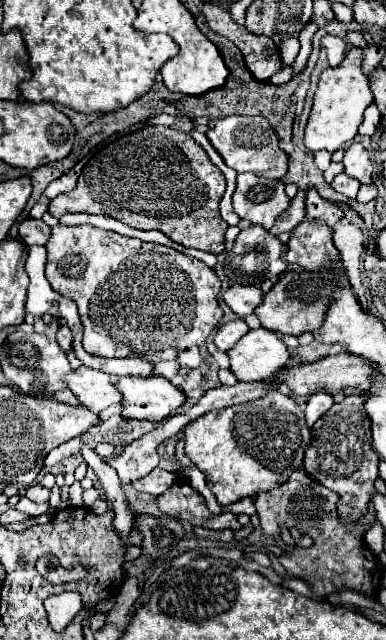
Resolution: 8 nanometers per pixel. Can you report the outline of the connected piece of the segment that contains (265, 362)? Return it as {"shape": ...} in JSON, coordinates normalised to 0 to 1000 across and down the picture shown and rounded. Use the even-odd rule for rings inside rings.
{"shape":[[[681,511],[645,517],[593,548],[593,577],[614,595],[676,595],[744,570],[749,548],[718,520]]]}

